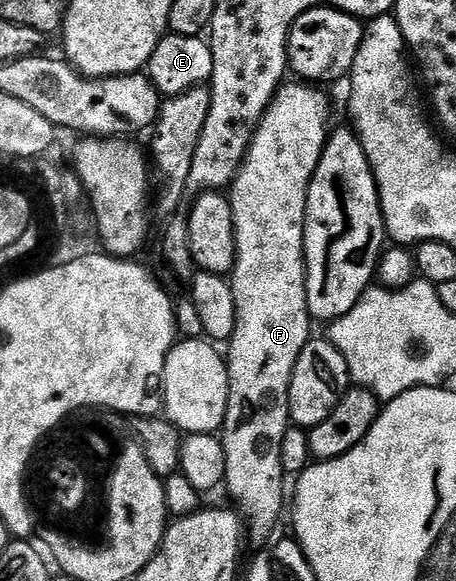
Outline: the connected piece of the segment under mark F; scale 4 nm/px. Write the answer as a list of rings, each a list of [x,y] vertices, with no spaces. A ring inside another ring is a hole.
[[[286,83],[279,88],[274,95],[274,101],[266,114],[262,116],[262,122],[258,125],[258,132],[254,134],[250,150],[246,152],[246,160],[242,162],[242,167],[238,171],[228,189],[230,206],[234,212],[234,242],[238,245],[238,258],[234,260],[232,270],[232,284],[234,286],[234,298],[236,299],[236,313],[238,315],[238,325],[234,328],[234,336],[228,342],[228,368],[230,370],[230,408],[229,416],[225,423],[225,432],[229,432],[228,439],[225,438],[226,447],[226,479],[225,488],[230,488],[230,493],[234,496],[233,504],[242,507],[241,512],[247,518],[251,517],[255,521],[254,529],[260,536],[266,537],[270,529],[266,525],[274,525],[278,521],[278,516],[284,513],[284,507],[278,503],[278,493],[284,489],[282,482],[282,443],[286,437],[288,427],[291,426],[290,420],[290,387],[291,377],[294,374],[294,364],[301,351],[311,340],[313,320],[308,307],[308,295],[306,294],[306,244],[304,243],[304,233],[306,231],[306,204],[308,203],[308,187],[314,178],[322,152],[326,146],[326,138],[330,125],[330,101],[318,89],[313,89],[313,84],[298,83],[302,85],[290,85]]]

